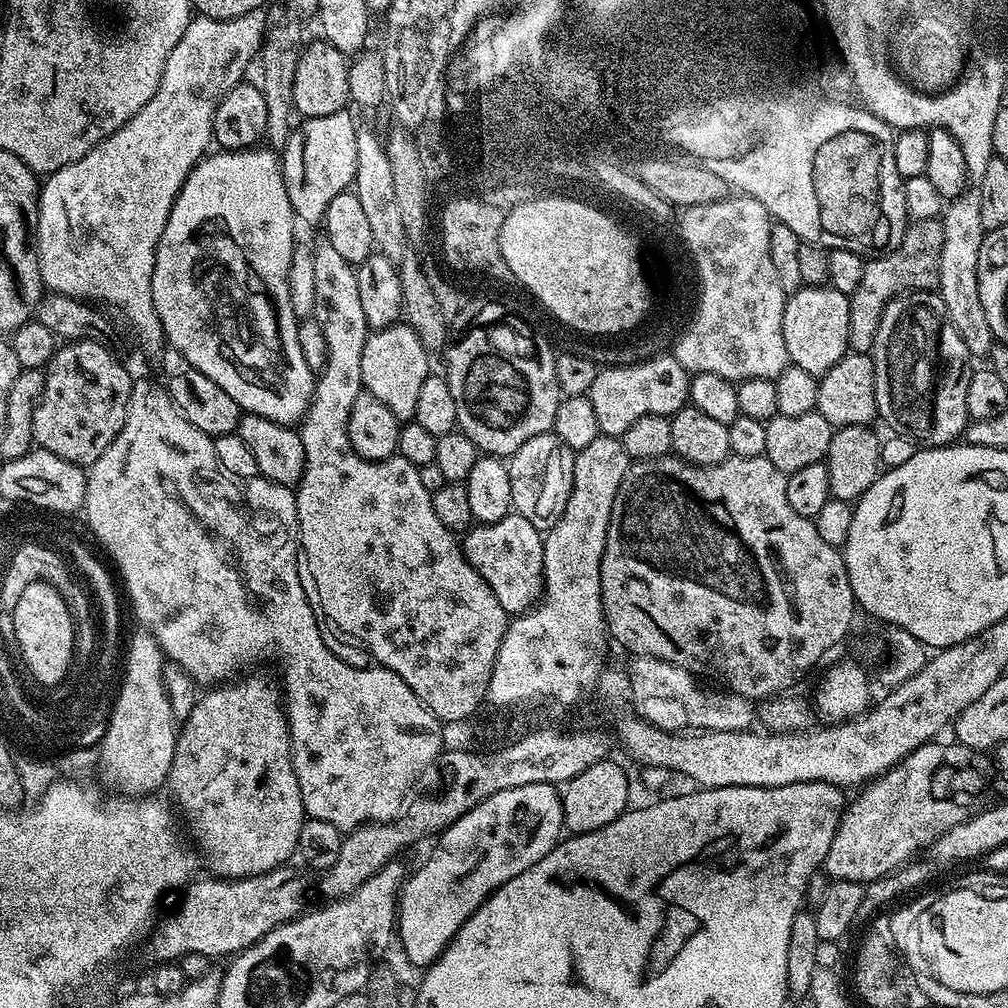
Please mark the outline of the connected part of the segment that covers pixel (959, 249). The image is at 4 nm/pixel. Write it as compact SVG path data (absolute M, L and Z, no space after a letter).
M965 187L960 195L951 197L942 213L942 223L944 237L936 283L938 295L942 298L954 326L962 334L962 342L966 342L969 357L991 357L994 337L990 322L986 322L986 310L982 310L982 298L978 298L978 250L986 235L980 221L979 187Z

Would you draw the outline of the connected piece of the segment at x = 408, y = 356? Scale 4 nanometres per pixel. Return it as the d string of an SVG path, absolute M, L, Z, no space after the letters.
M397 322L388 328L373 331L366 346L362 346L360 382L363 391L378 398L378 402L382 402L382 406L386 406L396 420L411 421L416 415L422 382L426 382L430 374L428 358L430 352L424 348L420 336L407 322Z

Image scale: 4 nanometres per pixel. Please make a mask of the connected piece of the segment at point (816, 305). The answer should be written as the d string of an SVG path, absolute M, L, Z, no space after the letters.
M803 286L789 295L784 301L782 314L782 338L786 342L786 354L795 367L806 370L817 378L823 376L830 366L848 355L850 349L850 297L830 286Z

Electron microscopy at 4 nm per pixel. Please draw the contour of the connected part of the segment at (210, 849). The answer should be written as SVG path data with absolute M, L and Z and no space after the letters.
M250 676L235 680L209 687L205 691L208 693L189 710L184 724L182 720L166 781L181 810L188 812L205 862L220 878L260 876L287 865L287 860L297 855L298 838L306 821L298 778L292 769L292 742L281 689L264 676L259 680Z

